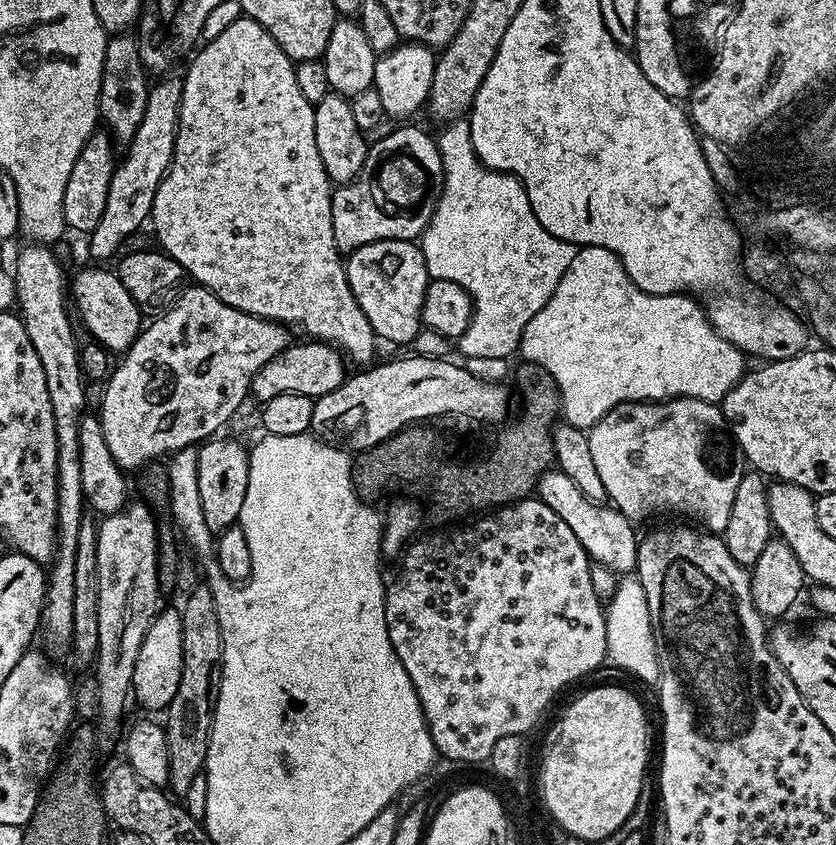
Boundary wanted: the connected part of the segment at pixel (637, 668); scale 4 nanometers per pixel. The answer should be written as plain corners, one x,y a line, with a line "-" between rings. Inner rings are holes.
628,574
617,583
611,599
606,604
606,642
608,643
609,661
613,660
624,672
637,676
646,683
655,685
660,679
660,659
656,657
656,639
652,637
650,610
646,606
646,590
642,590
639,579

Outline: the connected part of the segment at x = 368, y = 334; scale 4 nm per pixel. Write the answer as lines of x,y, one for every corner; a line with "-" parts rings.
247,18
234,22
228,29
222,30
218,38
207,41
203,46
204,49
201,47
191,57
192,65
189,66
188,73
183,73
182,76
184,89
181,96
173,158
154,196
150,224
156,227
154,236
157,241
160,239
159,247
175,263
177,260
196,279
193,281
199,287
208,288
215,296
222,298
222,302
246,314
276,320
285,326
297,324
308,335
305,337
339,348
351,363
353,360
354,363
360,364
356,366
371,365
377,359
378,337
376,331
370,326
366,314
362,314
362,306
358,306
350,290
346,264
342,259
342,253
336,248
331,225
331,200
334,185
326,174
326,166
322,166
322,154
318,154
318,142
314,130
314,105
306,102
302,90
298,90
296,64
284,53
282,46
274,42
274,38
261,24

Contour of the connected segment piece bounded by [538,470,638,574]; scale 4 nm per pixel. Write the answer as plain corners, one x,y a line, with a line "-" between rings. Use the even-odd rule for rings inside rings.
548,470
541,476
538,498
550,506
550,510
554,510
554,514
558,514
558,518
570,526
570,530
574,530
574,538
582,542
595,563
604,564
615,574
628,574
635,569
638,532
632,529
635,528
633,521
627,520
618,509
601,506
597,501
586,498
586,494
582,494
582,490
578,490
578,486
574,486
574,482
570,482
570,478
559,470

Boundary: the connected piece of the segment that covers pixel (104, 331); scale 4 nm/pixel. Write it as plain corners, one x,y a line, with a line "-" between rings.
92,266
96,268
84,268
76,277
70,280
70,296
76,302
81,317
84,320
84,328
89,332
91,339
99,345
103,345
112,354
123,354
132,347
132,343
142,331
140,316
142,309
136,305
134,298
130,298
130,290
122,286
120,277
115,271
104,266

